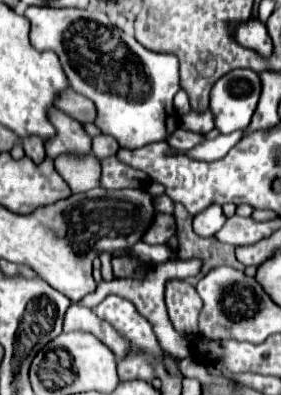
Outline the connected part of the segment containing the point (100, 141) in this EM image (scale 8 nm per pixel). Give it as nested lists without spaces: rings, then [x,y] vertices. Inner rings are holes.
[[[97,135],[93,137],[93,155],[97,157],[109,157],[119,151],[119,143],[109,135]]]

